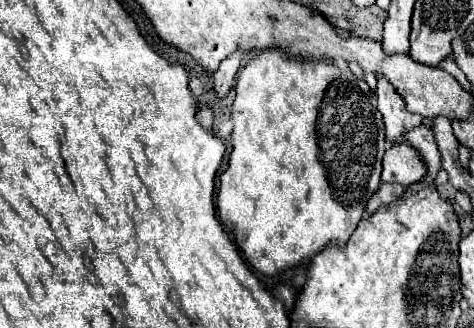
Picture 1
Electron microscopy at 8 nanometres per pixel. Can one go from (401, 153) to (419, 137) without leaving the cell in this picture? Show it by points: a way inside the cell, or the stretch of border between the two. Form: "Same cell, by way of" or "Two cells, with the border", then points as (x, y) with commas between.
Two cells, with the border (406, 141), (415, 148), (423, 164), (425, 164), (427, 173), (423, 180)

